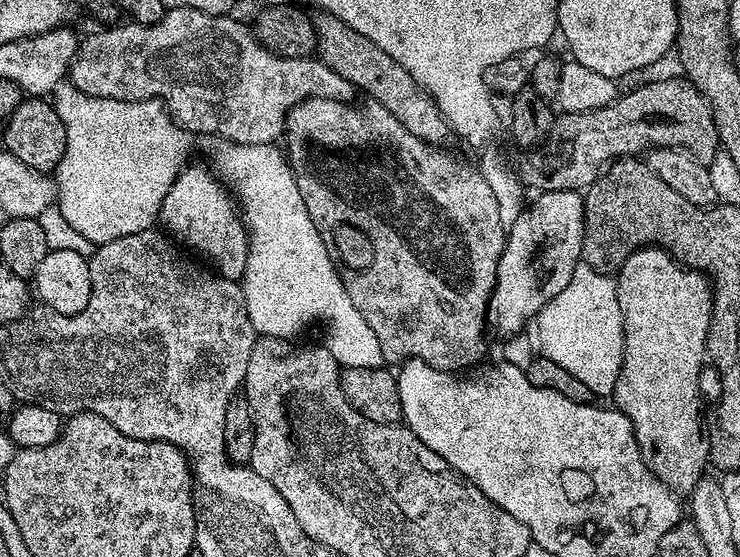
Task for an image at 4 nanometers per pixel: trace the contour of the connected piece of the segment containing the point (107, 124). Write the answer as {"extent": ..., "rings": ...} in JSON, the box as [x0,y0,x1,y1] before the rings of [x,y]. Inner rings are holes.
{"extent":[38,82,194,250],"rings":[[[61,82],[54,89],[54,107],[66,130],[66,150],[54,173],[58,207],[46,208],[38,217],[51,250],[62,250],[62,216],[96,246],[122,238],[130,230],[152,228],[160,215],[166,190],[189,163],[188,151],[194,140],[193,133],[173,122],[159,98],[115,100],[80,92],[80,104],[86,107],[80,108],[80,124],[76,124],[76,100],[73,99],[72,104],[64,100],[64,92],[75,88],[70,82]],[[87,104],[96,104],[96,108],[92,108],[92,112],[96,112],[92,120],[84,116],[84,112],[88,112]],[[156,120],[164,120],[164,124],[156,124]],[[179,128],[180,140],[176,140]],[[168,144],[172,144],[172,148],[168,148]]]}

